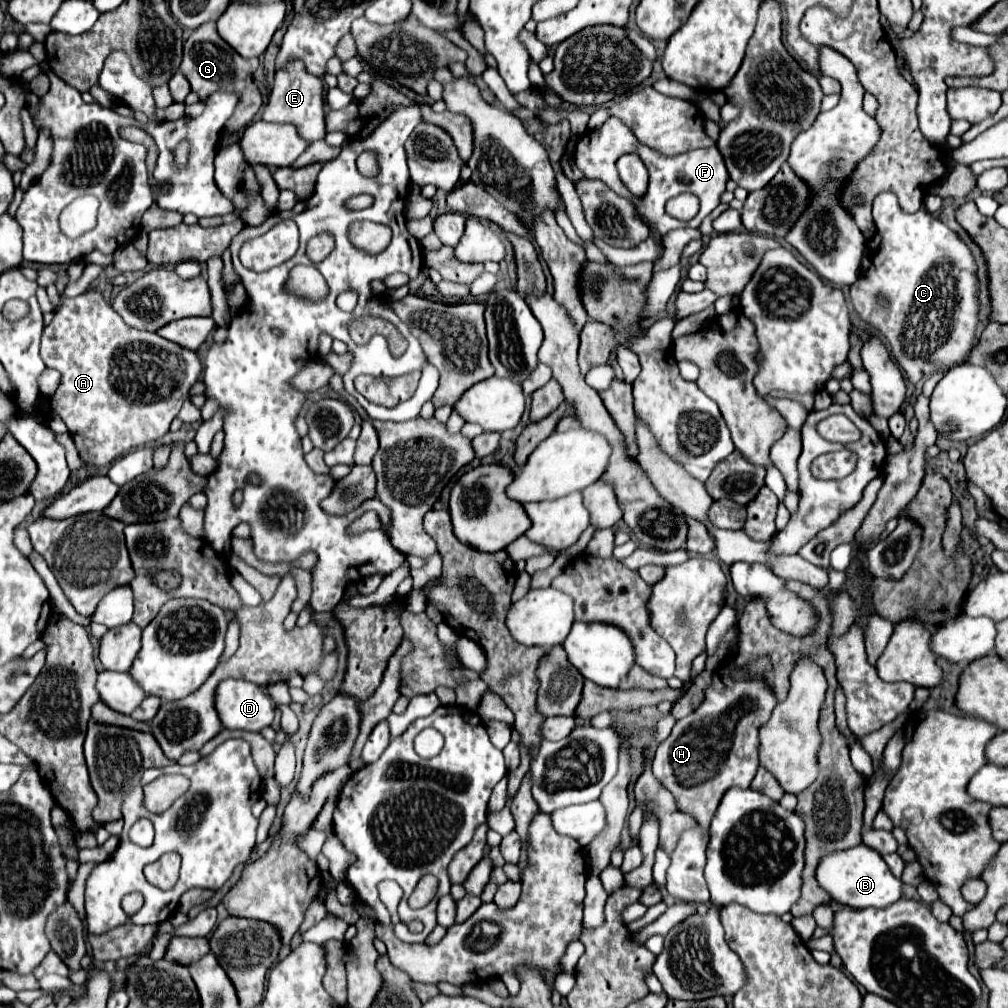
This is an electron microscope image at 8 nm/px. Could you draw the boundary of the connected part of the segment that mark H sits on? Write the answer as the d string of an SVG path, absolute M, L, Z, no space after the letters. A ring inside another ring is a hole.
M733 657L723 661L723 665L719 665L719 669L713 673L711 687L707 687L707 691L705 691L703 703L691 715L687 715L675 723L671 735L657 747L655 759L651 765L653 775L661 781L661 785L665 789L669 789L673 793L677 809L683 809L683 813L689 813L695 821L699 821L699 825L703 829L709 827L711 817L717 811L717 805L729 787L737 785L737 787L747 789L751 785L751 781L759 769L759 729L763 723L769 721L769 717L777 705L777 697L765 677L765 673L771 671L769 657L751 659L745 665L747 679L743 679L743 681L731 677L733 669L737 669L733 663Z

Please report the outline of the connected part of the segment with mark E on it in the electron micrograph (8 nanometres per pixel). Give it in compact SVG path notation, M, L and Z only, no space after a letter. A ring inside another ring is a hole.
M291 59L287 61L273 79L273 89L269 95L269 101L261 113L261 119L267 123L291 123L297 127L299 135L307 139L309 143L319 141L327 135L325 129L325 101L323 101L323 79L307 73L303 61Z

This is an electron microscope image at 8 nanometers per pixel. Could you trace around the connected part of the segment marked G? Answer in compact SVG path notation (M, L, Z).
M213 21L203 23L185 41L181 73L187 77L187 81L191 83L191 89L197 91L201 101L205 101L207 95L213 93L213 91L237 91L239 93L237 111L233 113L233 117L225 125L225 129L229 133L241 133L251 123L251 119L255 117L259 107L263 105L261 93L259 93L259 89L257 89L257 85L253 83L253 77L251 77L253 75L253 61L237 55L237 51L227 41L223 41L219 37Z

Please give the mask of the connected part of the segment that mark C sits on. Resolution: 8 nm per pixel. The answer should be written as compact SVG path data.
M883 191L875 197L872 216L877 227L877 235L873 239L875 249L867 251L859 279L849 287L849 297L857 317L889 341L891 355L911 383L921 381L937 369L949 369L967 361L971 349L975 347L975 337L981 323L977 263L971 249L957 233L927 211L917 211L913 215L903 213L897 195L891 191Z

